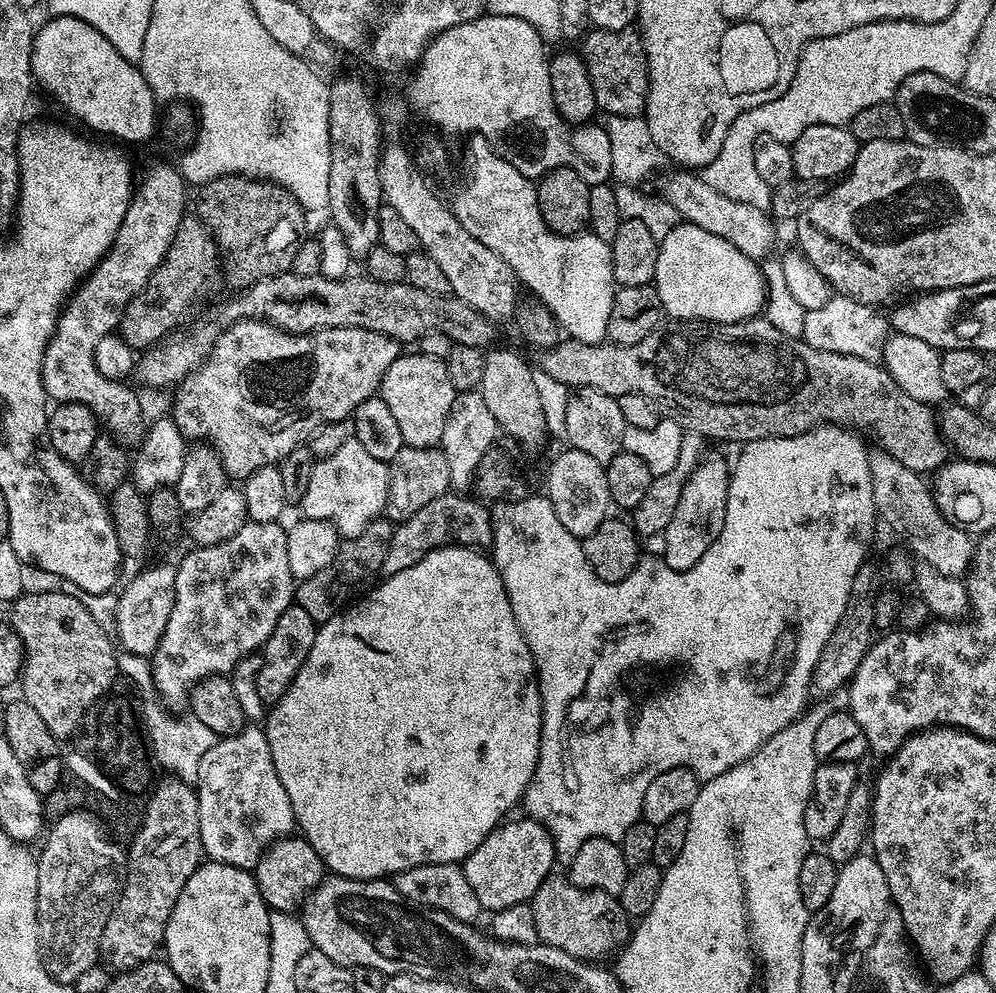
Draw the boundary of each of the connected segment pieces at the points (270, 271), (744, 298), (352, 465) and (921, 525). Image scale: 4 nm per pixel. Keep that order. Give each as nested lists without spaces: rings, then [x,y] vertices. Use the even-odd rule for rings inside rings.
[[[223,176],[222,178],[214,178],[210,183],[203,185],[199,189],[200,197],[196,200],[196,208],[194,208],[195,215],[199,216],[201,222],[208,227],[208,231],[212,233],[212,239],[216,241],[216,247],[219,255],[223,257],[222,264],[228,267],[228,280],[232,284],[240,284],[236,286],[247,286],[258,282],[262,278],[270,278],[277,276],[280,272],[287,272],[291,269],[294,262],[294,254],[297,248],[301,248],[306,239],[304,233],[304,216],[306,217],[306,210],[296,199],[289,194],[285,188],[281,188],[279,184],[273,184],[266,180],[257,180],[251,176]]]
[[[682,222],[678,226],[674,226],[674,230],[670,230],[670,234],[666,234],[664,240],[659,241],[659,246],[654,285],[658,298],[661,299],[661,304],[664,307],[663,315],[665,317],[671,318],[673,321],[703,320],[709,324],[733,324],[739,320],[750,320],[759,317],[765,311],[765,273],[760,273],[761,265],[746,254],[742,254],[742,250],[738,250],[738,246],[734,246],[734,242],[730,242],[726,238],[720,238],[718,234],[710,234],[710,230],[702,230],[702,226]]]
[[[354,438],[335,454],[330,454],[330,458],[317,460],[306,494],[298,501],[298,508],[304,511],[301,513],[307,519],[324,520],[333,524],[341,537],[351,538],[362,534],[368,523],[383,513],[389,486],[388,464],[370,455],[366,446]]]
[[[876,446],[869,451],[868,465],[874,486],[876,515],[888,523],[888,528],[906,545],[917,561],[930,565],[947,576],[963,577],[974,559],[974,540],[969,533],[954,526],[938,510],[929,481],[921,473],[906,470],[898,458]]]

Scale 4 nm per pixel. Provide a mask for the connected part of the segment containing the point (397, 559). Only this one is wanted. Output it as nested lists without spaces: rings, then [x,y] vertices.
[[[452,490],[443,492],[441,496],[434,498],[434,502],[429,502],[427,506],[422,506],[422,510],[417,510],[412,517],[399,521],[392,529],[387,575],[398,574],[414,566],[426,554],[449,544],[461,544],[463,548],[477,550],[487,549],[492,542],[492,512],[484,509],[485,505],[479,499],[469,496]]]

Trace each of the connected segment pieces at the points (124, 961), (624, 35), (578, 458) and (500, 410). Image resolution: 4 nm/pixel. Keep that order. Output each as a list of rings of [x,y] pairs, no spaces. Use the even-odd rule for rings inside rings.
[[[164,779],[152,789],[144,811],[148,820],[140,824],[127,845],[128,878],[114,910],[110,910],[110,918],[106,918],[106,930],[102,930],[103,959],[108,959],[116,970],[136,968],[161,951],[174,902],[178,902],[190,874],[202,863],[196,789],[187,780]]]
[[[632,26],[622,30],[592,28],[580,45],[597,109],[608,116],[640,116],[648,101],[648,63],[639,31]]]
[[[571,446],[565,449],[553,458],[548,468],[546,495],[552,504],[552,513],[558,514],[558,522],[562,522],[570,534],[583,538],[594,534],[600,523],[609,519],[608,508],[613,507],[610,486],[606,486],[605,465],[590,458],[590,454],[582,454],[582,450]]]
[[[500,347],[483,353],[482,382],[478,390],[490,414],[494,414],[499,431],[528,448],[536,448],[550,435],[550,429],[542,410],[542,400],[538,398],[538,386],[534,386],[533,367],[528,366],[518,353]]]

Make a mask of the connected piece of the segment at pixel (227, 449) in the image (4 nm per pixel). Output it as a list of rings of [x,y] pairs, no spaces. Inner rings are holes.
[[[237,320],[235,324],[229,324],[216,337],[216,344],[212,352],[204,360],[200,367],[193,370],[185,380],[181,380],[175,389],[176,397],[172,400],[172,419],[178,426],[180,433],[188,442],[207,442],[212,451],[220,455],[220,461],[224,471],[233,481],[243,482],[254,470],[262,470],[264,466],[279,465],[281,460],[290,454],[290,450],[307,445],[313,434],[324,424],[347,420],[355,412],[356,407],[366,402],[371,396],[377,395],[380,383],[390,370],[390,362],[394,362],[402,355],[402,348],[397,341],[392,340],[386,334],[378,334],[374,330],[362,330],[361,328],[324,328],[321,332],[282,332],[274,325],[263,320]]]

